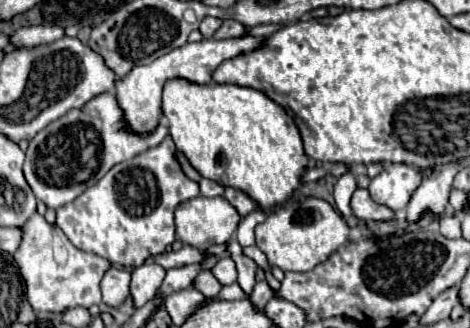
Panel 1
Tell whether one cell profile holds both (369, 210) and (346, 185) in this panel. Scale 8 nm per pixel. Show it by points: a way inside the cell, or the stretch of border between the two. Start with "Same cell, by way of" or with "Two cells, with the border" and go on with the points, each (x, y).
Two cells, with the border (353, 214), (350, 202), (353, 198), (354, 192), (359, 187)

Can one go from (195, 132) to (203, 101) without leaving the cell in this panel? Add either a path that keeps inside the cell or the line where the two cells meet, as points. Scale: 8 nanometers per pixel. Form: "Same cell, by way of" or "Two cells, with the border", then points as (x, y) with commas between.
Same cell, by way of (199, 131)

